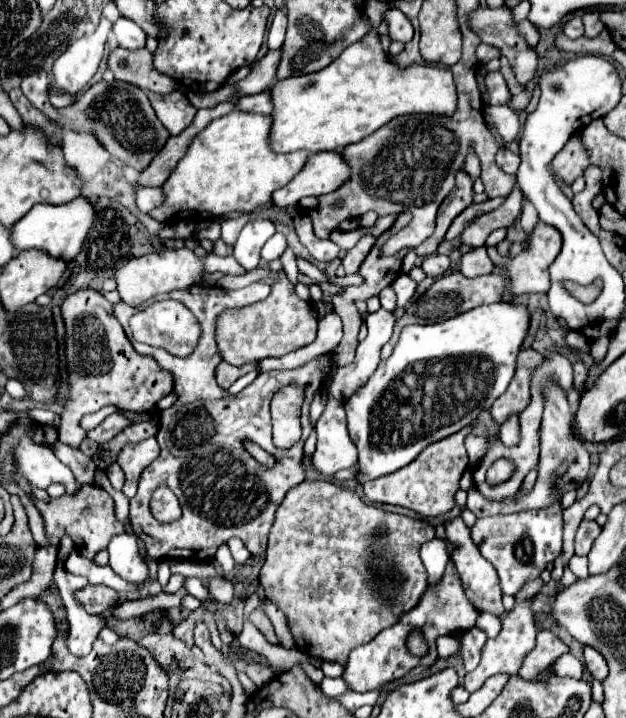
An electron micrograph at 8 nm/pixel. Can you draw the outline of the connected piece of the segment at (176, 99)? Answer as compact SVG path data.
M148 92L148 98L158 120L164 124L170 136L178 136L182 130L186 130L196 116L196 108L180 92L172 92L172 94Z

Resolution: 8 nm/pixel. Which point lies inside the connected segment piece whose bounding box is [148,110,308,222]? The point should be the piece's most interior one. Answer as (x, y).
(229, 166)

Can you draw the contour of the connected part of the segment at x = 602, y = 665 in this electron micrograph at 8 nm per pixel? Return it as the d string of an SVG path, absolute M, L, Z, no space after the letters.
M584 646L584 660L586 660L586 666L588 666L588 670L590 670L590 674L594 678L598 678L598 680L606 678L608 664L606 664L604 656L598 650L594 650L590 646Z

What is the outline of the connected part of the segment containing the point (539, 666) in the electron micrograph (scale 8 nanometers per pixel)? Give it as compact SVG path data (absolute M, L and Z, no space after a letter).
M538 630L536 636L536 646L526 654L522 666L520 666L520 676L526 680L536 678L550 662L554 662L558 656L566 654L568 646L562 644L552 632L548 630Z

